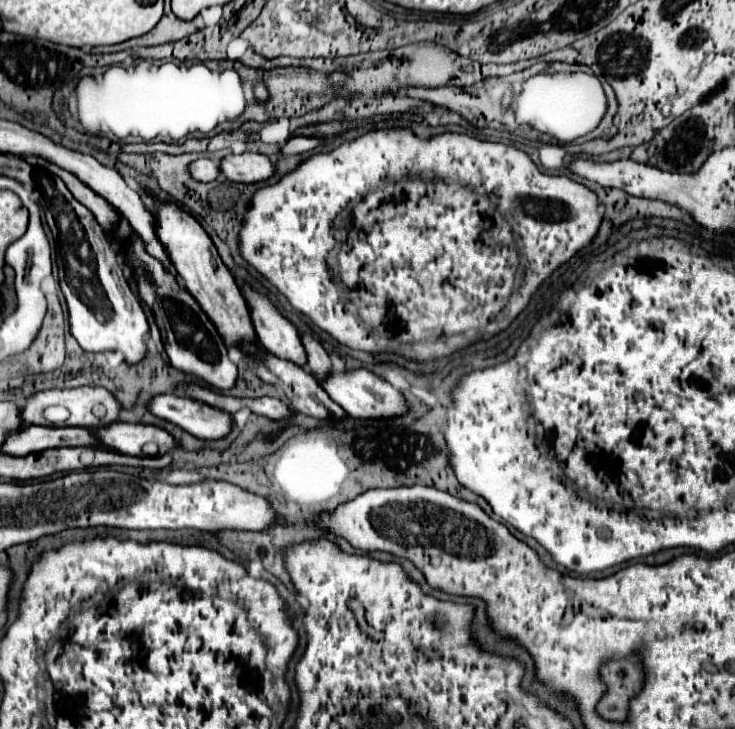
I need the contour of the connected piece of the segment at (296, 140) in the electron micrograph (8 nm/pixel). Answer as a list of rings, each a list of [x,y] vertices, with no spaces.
[[[292,137],[284,147],[282,155],[292,155],[292,153],[306,153],[316,149],[318,145],[328,145],[330,141],[326,139],[316,139],[316,137]]]

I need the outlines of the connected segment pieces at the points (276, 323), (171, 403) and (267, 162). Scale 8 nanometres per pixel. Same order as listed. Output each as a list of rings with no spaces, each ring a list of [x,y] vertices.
[[[242,285],[242,295],[250,307],[252,325],[260,345],[264,345],[274,355],[294,361],[296,365],[306,365],[306,351],[300,343],[296,327],[270,303],[270,299],[252,285]]]
[[[156,395],[148,401],[148,411],[200,439],[220,439],[232,429],[232,415],[184,395]]]
[[[244,151],[240,155],[226,155],[220,161],[222,175],[236,183],[260,183],[276,173],[276,161],[256,151]]]

